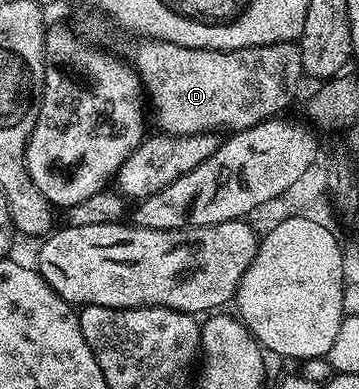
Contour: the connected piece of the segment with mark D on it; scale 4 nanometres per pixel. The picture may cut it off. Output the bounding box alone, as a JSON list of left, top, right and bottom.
[135,40,303,136]

